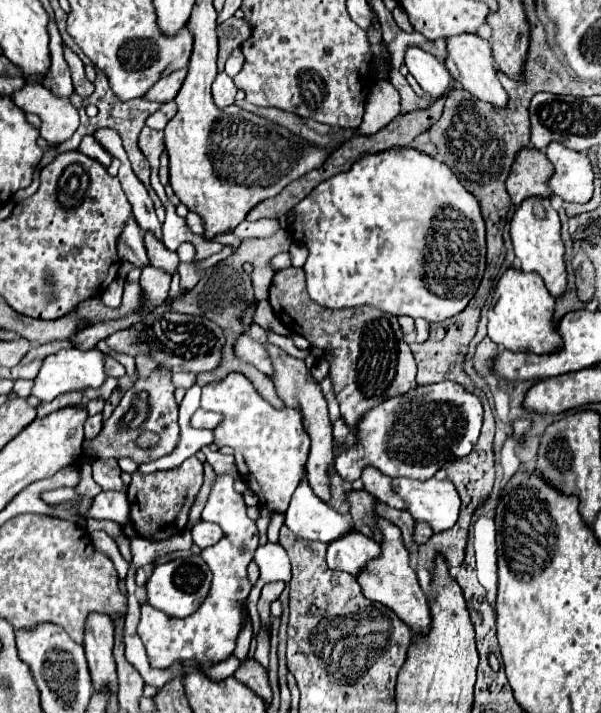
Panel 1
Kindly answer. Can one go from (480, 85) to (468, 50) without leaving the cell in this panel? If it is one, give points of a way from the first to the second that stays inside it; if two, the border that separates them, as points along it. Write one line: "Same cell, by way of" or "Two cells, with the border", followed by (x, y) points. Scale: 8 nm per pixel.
Same cell, by way of (475, 68)

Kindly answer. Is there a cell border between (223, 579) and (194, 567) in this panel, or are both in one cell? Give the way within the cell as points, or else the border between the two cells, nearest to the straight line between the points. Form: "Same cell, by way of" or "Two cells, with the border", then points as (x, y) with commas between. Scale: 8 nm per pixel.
Two cells, with the border (147, 602), (154, 609), (159, 609), (170, 617), (189, 617), (194, 611), (197, 611), (208, 596), (213, 579), (208, 564), (200, 556)

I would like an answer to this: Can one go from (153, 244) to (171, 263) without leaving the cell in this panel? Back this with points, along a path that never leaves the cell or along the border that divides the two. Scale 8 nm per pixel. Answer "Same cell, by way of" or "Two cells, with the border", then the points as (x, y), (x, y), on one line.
Same cell, by way of (160, 253)

